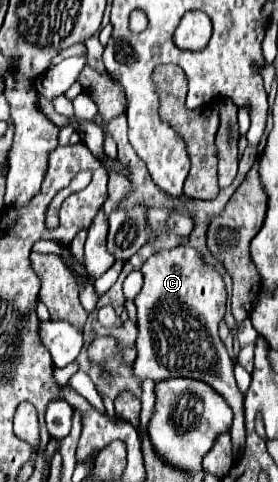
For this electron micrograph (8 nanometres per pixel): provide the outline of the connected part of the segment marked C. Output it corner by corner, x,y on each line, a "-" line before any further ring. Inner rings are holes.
177,245
169,251
161,251
151,255
145,265
141,267
143,277
145,277
145,285
141,289
141,293
135,297
135,305
137,305
137,357
135,357
135,369
131,367
131,371
135,373
135,377
139,381
143,379
153,379
153,381
163,381
169,377
191,377
191,379
201,379
205,383
209,383
213,389
217,389
217,393
221,393
227,403
231,405
235,419
233,419
233,427
231,427
231,439
233,439
233,455
235,459
241,457
243,447
245,447
245,423
243,423
243,395
237,389
235,377
233,377
233,361
231,357
227,357
227,349
223,345
223,341
219,339
217,327
223,321
225,315
225,303
227,303
227,293
221,281
221,275
207,267
201,259
201,255
187,245

